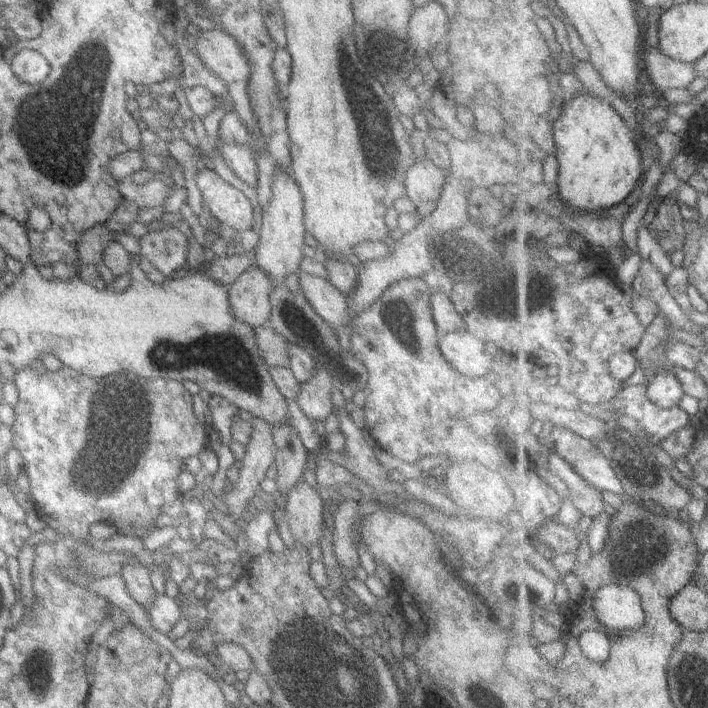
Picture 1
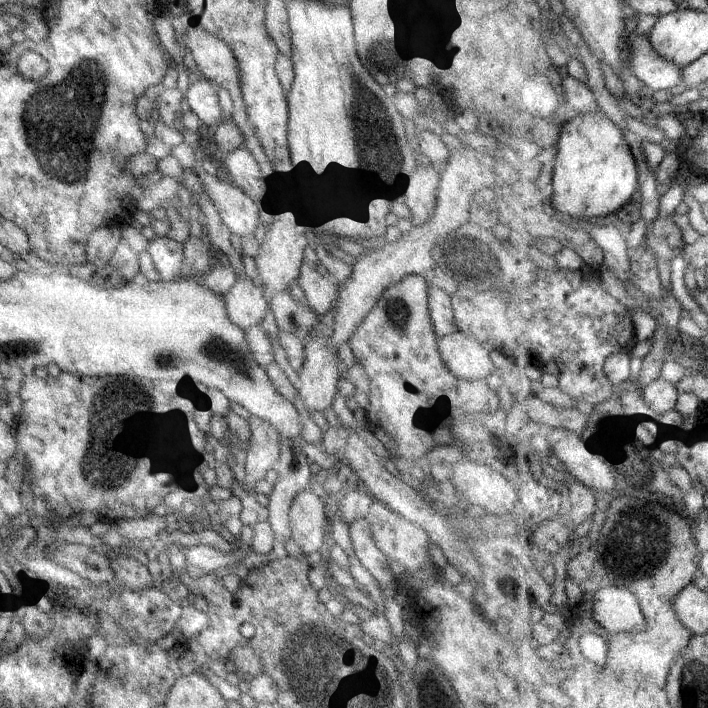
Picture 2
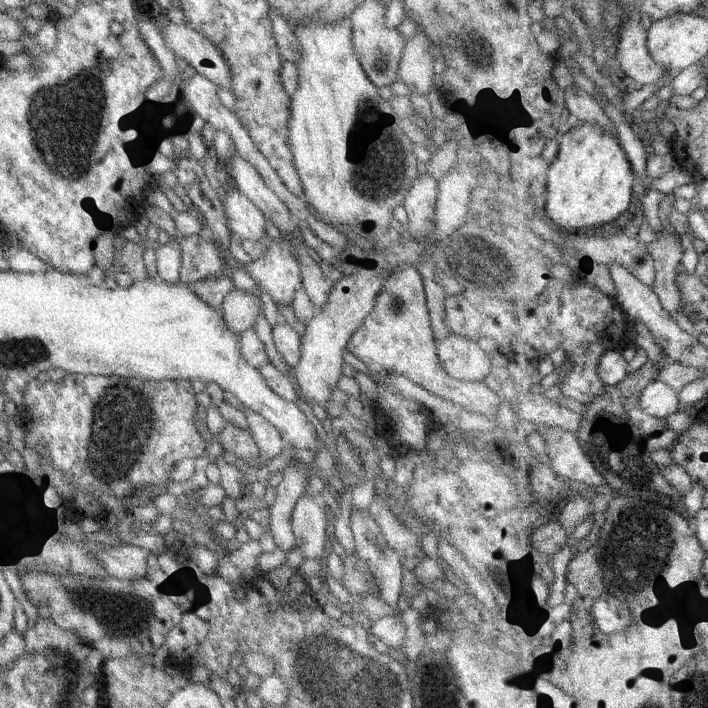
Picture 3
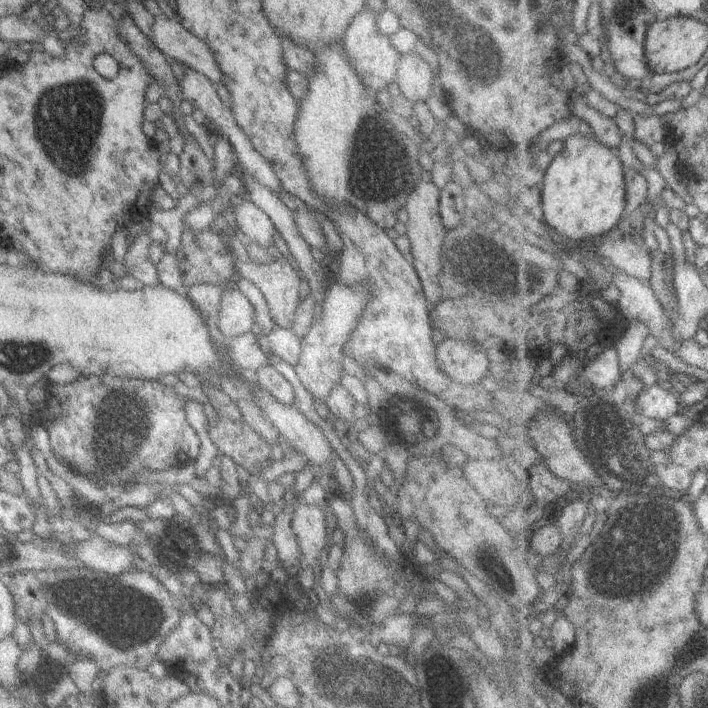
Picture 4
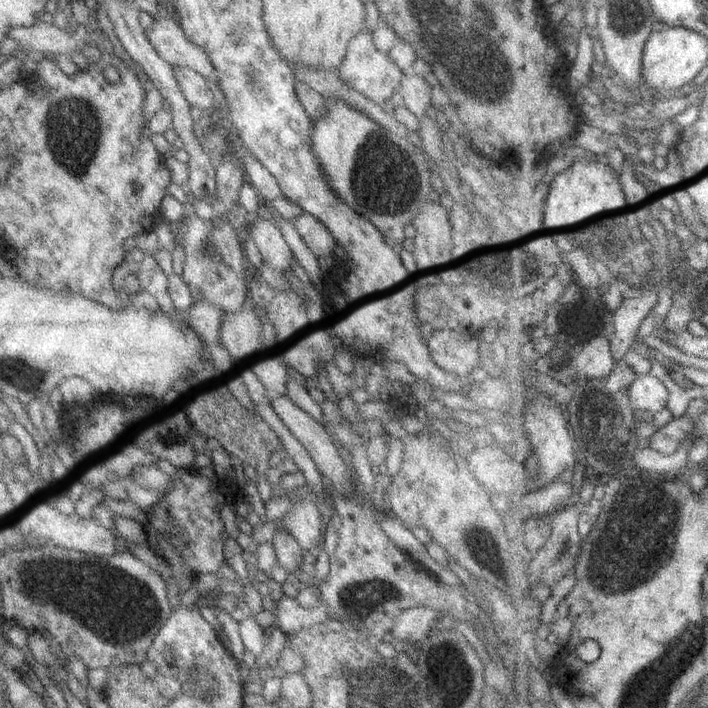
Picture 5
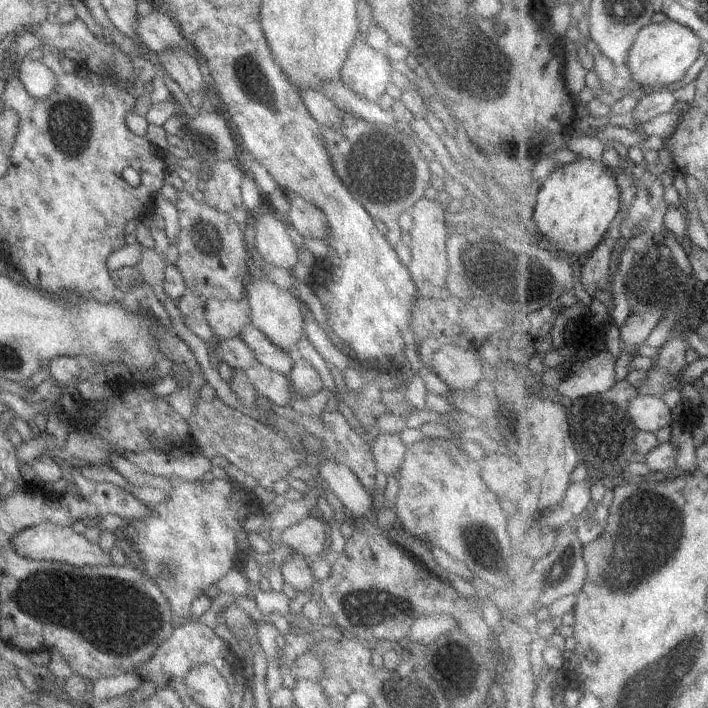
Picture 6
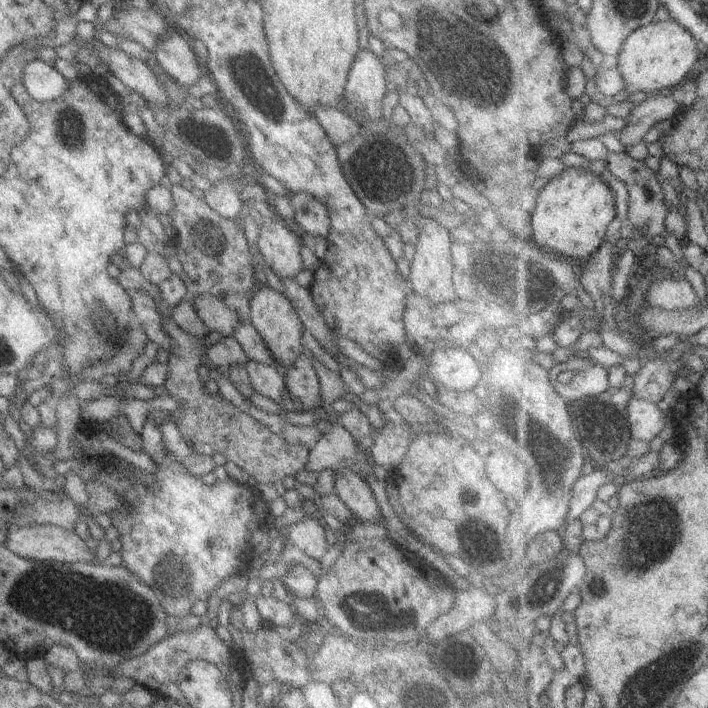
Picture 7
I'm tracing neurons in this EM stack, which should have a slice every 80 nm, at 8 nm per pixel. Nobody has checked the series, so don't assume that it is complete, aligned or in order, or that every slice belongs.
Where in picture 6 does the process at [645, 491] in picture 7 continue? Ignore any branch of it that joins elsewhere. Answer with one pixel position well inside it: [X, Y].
[644, 609]

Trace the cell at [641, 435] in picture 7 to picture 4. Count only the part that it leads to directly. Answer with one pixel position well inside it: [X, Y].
[654, 402]

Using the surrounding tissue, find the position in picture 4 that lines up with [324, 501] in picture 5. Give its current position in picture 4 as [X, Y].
[329, 511]

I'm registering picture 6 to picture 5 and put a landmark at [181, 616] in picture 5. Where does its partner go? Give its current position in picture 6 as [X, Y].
[186, 625]

